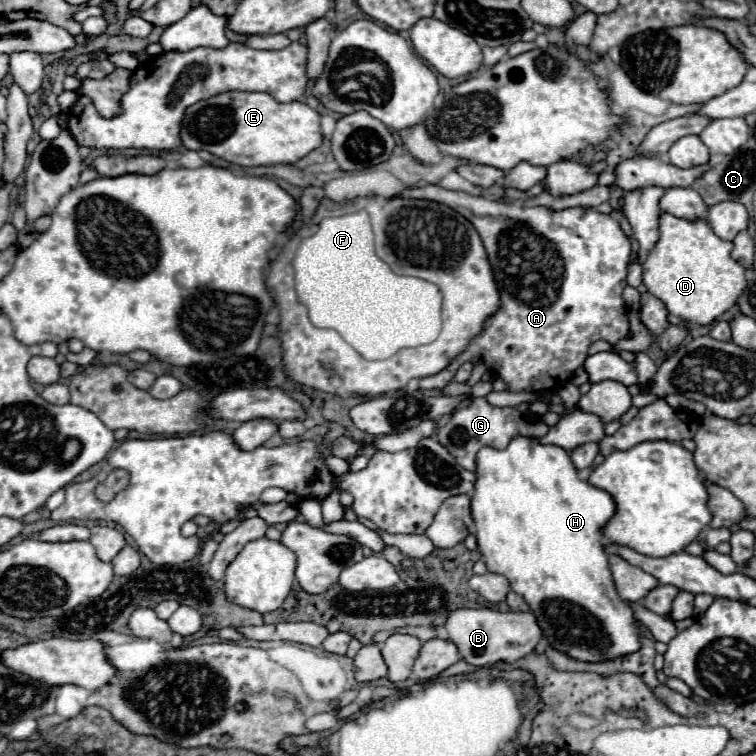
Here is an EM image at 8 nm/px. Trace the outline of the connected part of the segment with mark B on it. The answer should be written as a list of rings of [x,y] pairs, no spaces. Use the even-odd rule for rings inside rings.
[[[490,608],[452,610],[448,612],[442,630],[444,630],[444,638],[458,646],[460,658],[476,668],[494,666],[498,662],[508,662],[508,664],[516,662],[528,656],[538,644],[538,640],[542,638],[540,626],[536,624],[532,612],[498,612]]]

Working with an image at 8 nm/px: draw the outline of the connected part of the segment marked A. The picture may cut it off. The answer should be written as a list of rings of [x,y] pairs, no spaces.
[[[438,184],[406,188],[396,196],[440,202],[454,208],[464,218],[468,218],[484,242],[502,300],[500,310],[488,318],[482,334],[470,342],[470,348],[464,354],[452,360],[452,364],[442,372],[420,380],[422,390],[442,390],[454,378],[456,370],[464,362],[472,360],[482,360],[484,364],[488,364],[488,368],[494,370],[496,376],[506,380],[510,390],[514,392],[558,390],[562,384],[570,380],[574,370],[582,366],[592,342],[596,340],[618,342],[628,334],[630,324],[628,324],[626,304],[622,300],[622,290],[626,286],[630,240],[622,232],[620,222],[610,214],[602,214],[592,208],[568,208],[568,210],[550,210],[544,206],[528,208],[518,202],[500,202],[500,200],[490,200],[486,196],[446,190]]]

